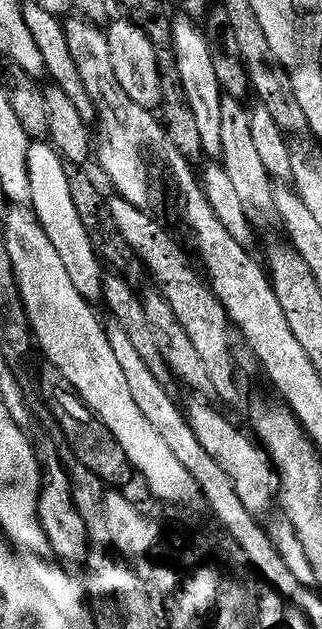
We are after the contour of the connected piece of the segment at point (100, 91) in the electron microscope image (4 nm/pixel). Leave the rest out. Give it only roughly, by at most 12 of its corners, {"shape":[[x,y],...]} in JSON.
{"shape":[[64,24],[96,110],[96,159],[136,209],[152,202],[146,154],[163,123],[118,86],[107,35]]}

